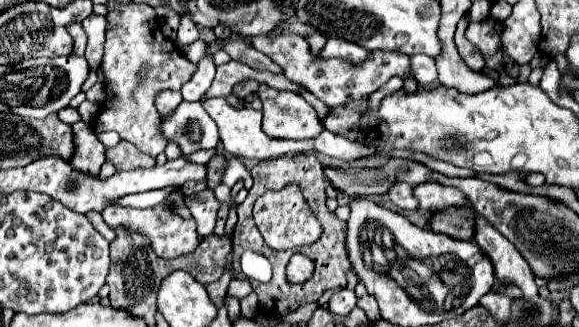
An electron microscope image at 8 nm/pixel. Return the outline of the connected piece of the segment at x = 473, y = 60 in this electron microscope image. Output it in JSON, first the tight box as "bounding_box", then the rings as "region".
{"bounding_box":[454,19,484,71],"region":[[[462,19],[462,21],[458,23],[458,29],[456,29],[454,41],[456,41],[458,53],[460,53],[460,57],[464,59],[464,63],[466,63],[472,71],[482,71],[482,67],[484,67],[484,57],[482,57],[480,51],[478,51],[474,45],[470,45],[470,41],[464,37],[466,27],[468,27],[468,19]]]}

